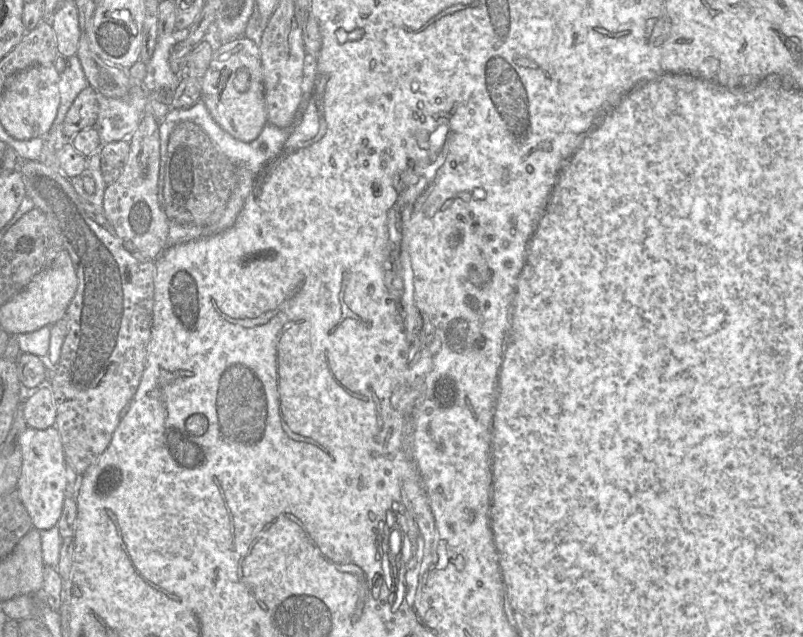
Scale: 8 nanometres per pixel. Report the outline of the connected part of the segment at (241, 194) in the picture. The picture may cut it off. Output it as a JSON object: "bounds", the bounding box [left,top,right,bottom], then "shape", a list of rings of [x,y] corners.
{"bounds":[158,100,292,247],"shape":[[[199,100],[194,106],[189,109],[174,109],[171,108],[166,117],[159,122],[159,139],[160,139],[160,165],[158,180],[158,198],[163,206],[163,189],[165,178],[165,165],[167,162],[167,147],[170,133],[175,125],[182,121],[191,121],[199,125],[209,136],[215,148],[224,156],[226,156],[236,166],[236,187],[226,204],[221,218],[218,221],[210,222],[206,225],[181,225],[174,222],[169,223],[169,232],[167,238],[167,247],[182,244],[188,241],[199,240],[210,237],[231,228],[243,209],[245,201],[251,191],[254,180],[263,168],[263,166],[280,154],[284,146],[292,135],[291,128],[279,128],[270,123],[266,123],[260,135],[252,142],[246,143],[235,139],[225,130],[223,130],[212,118],[206,105],[202,100]]]}

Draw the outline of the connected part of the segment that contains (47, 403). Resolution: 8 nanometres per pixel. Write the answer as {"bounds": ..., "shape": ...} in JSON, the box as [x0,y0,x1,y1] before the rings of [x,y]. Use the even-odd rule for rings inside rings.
{"bounds":[23,387,56,429],"shape":[[[43,387],[31,394],[23,404],[28,427],[47,429],[55,426],[56,405],[49,387]]]}

